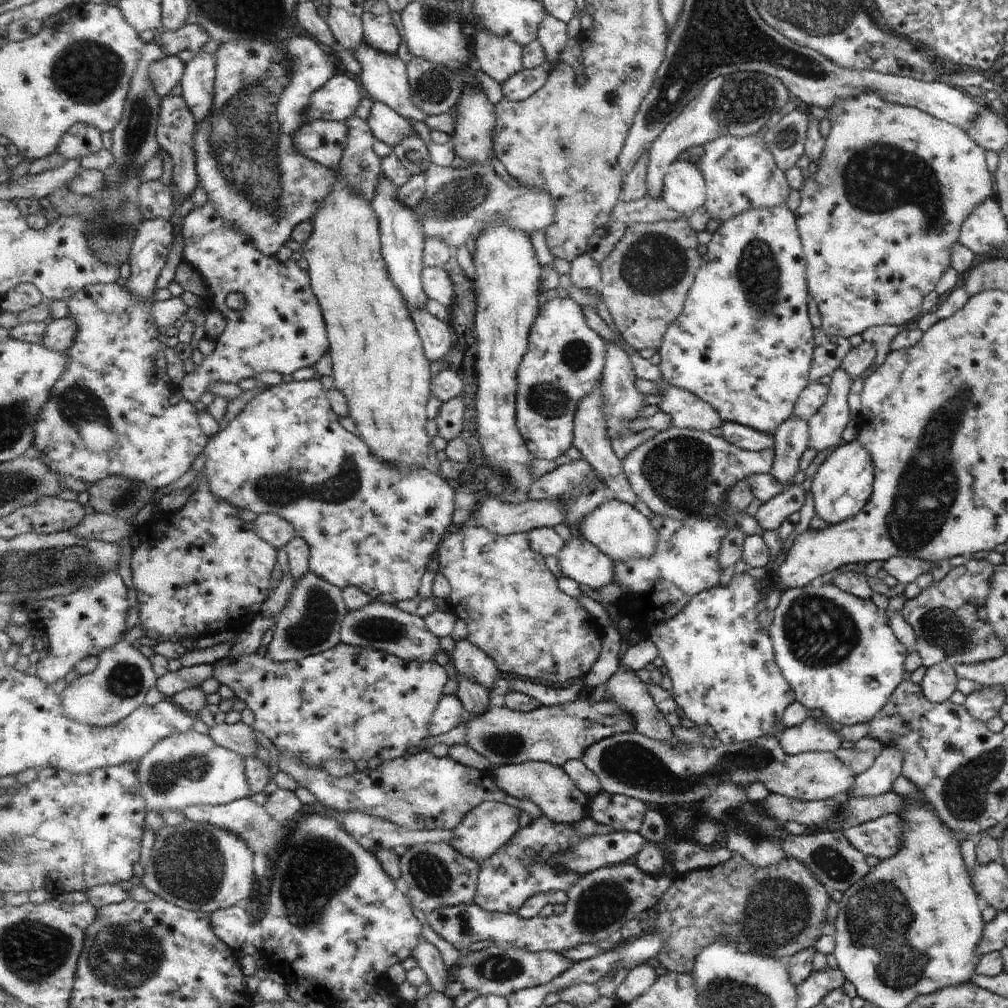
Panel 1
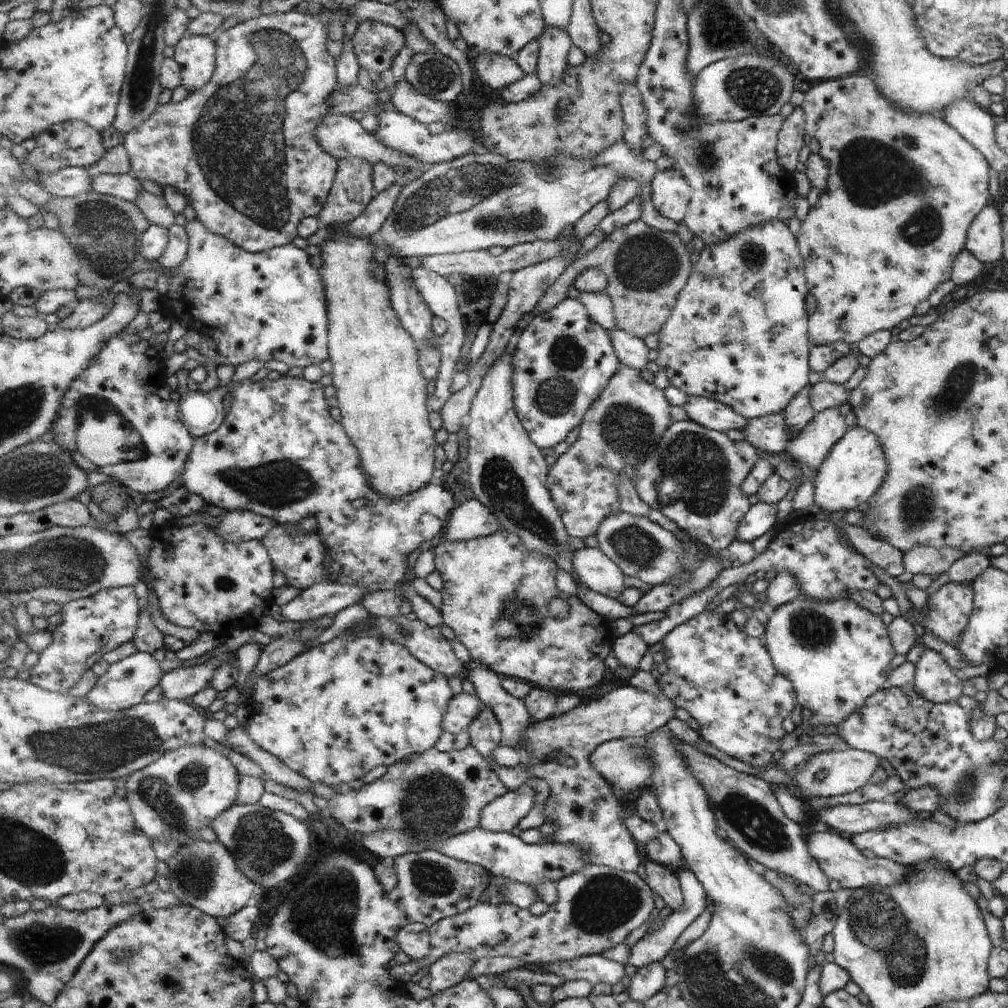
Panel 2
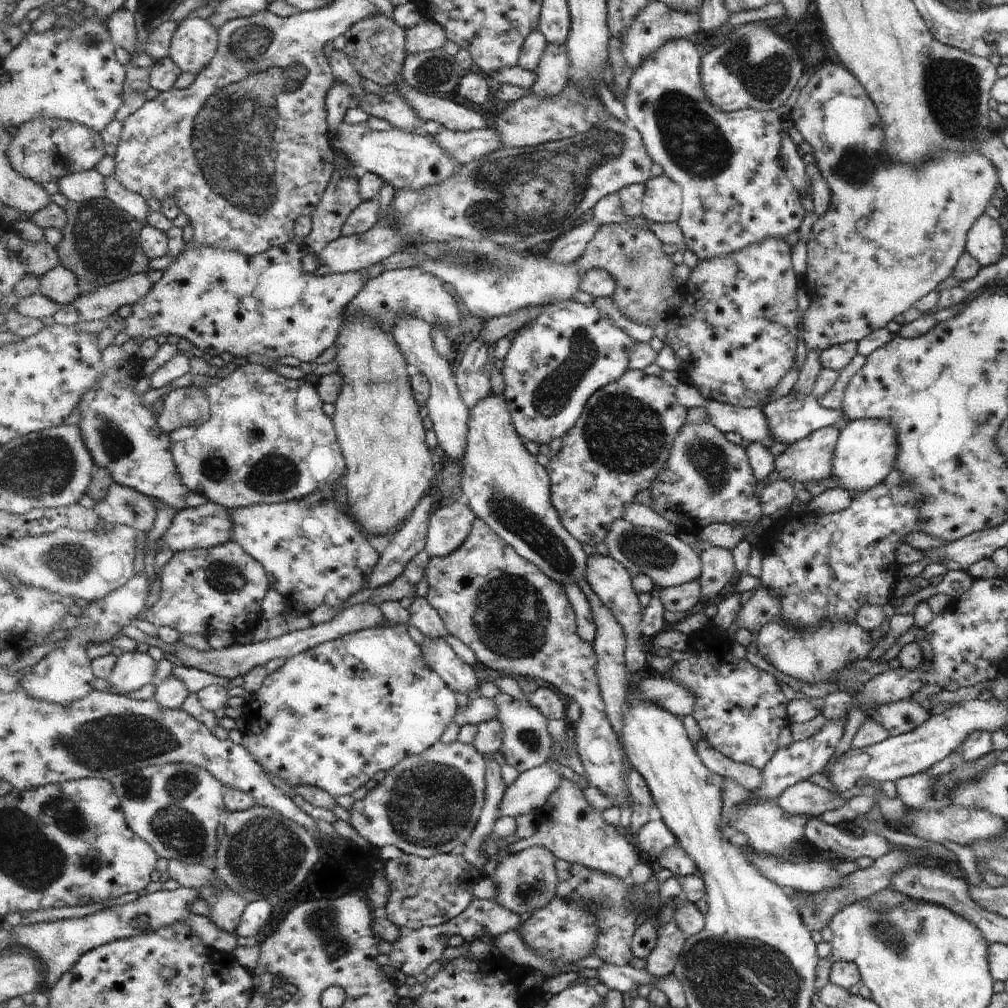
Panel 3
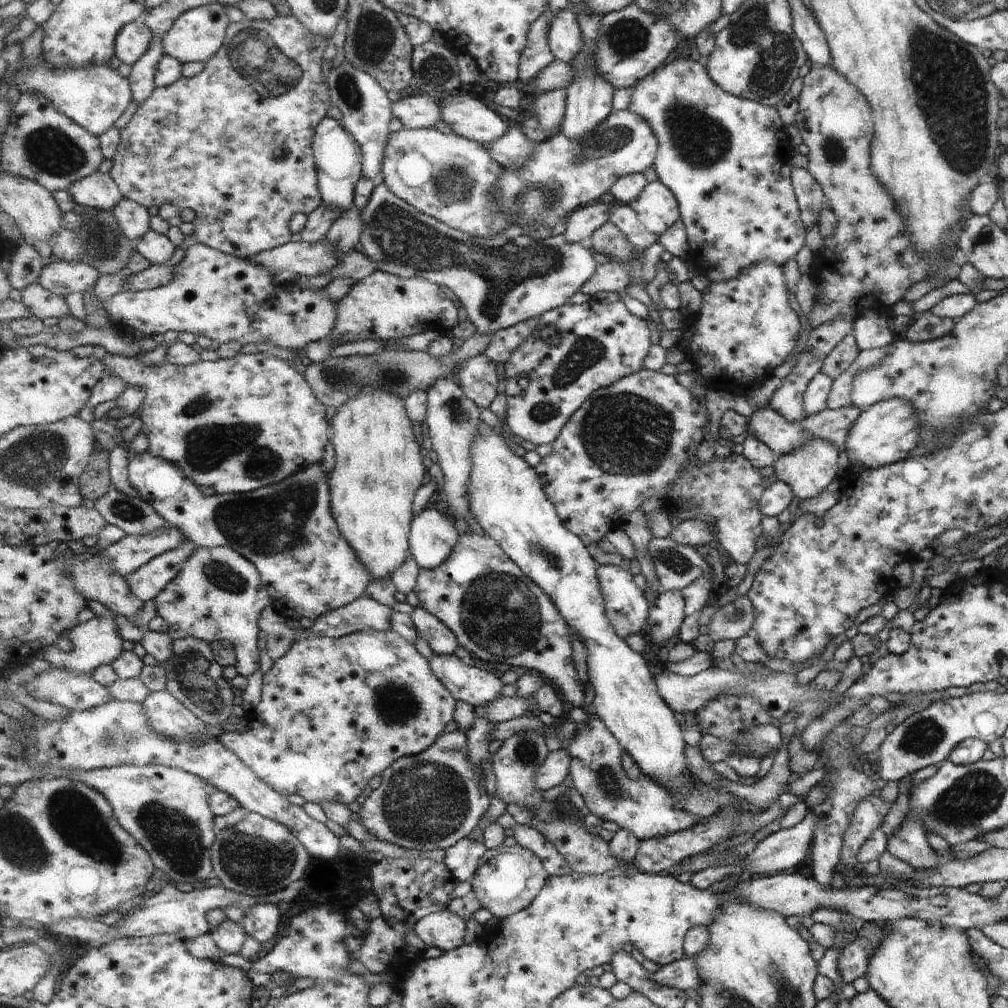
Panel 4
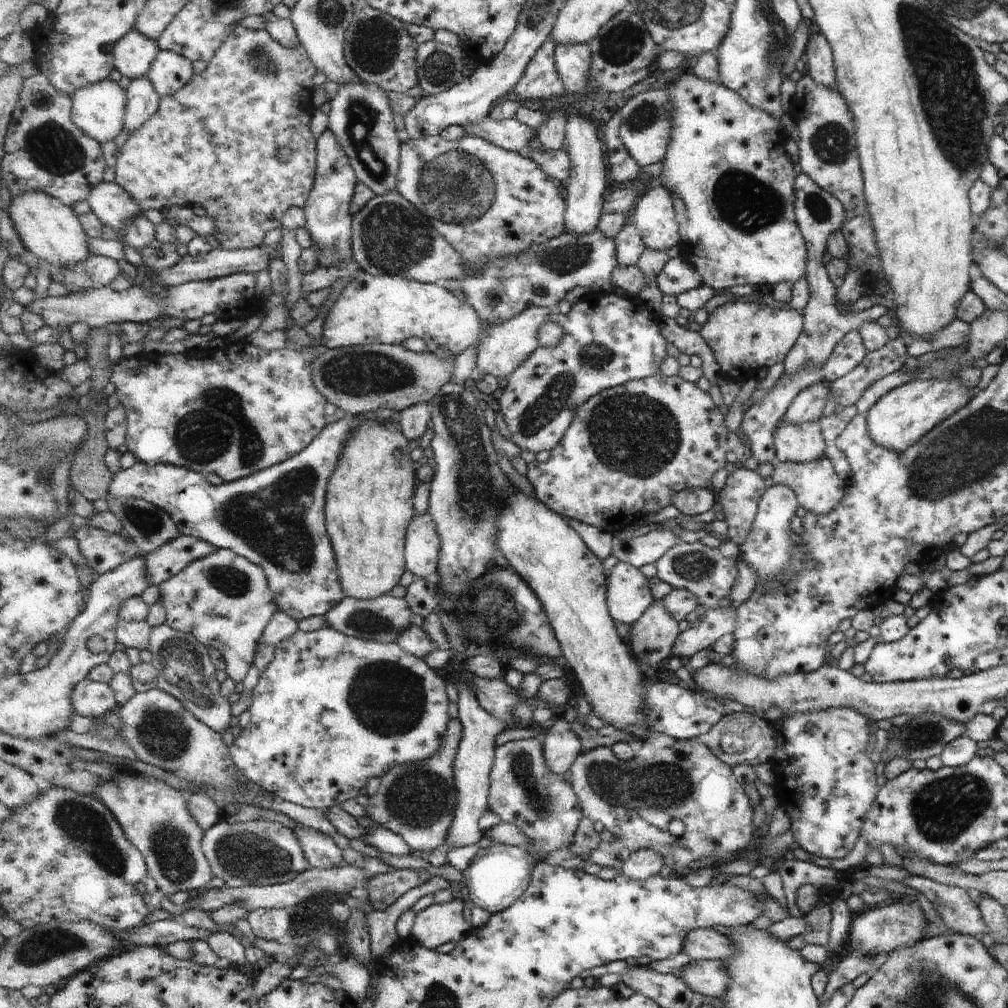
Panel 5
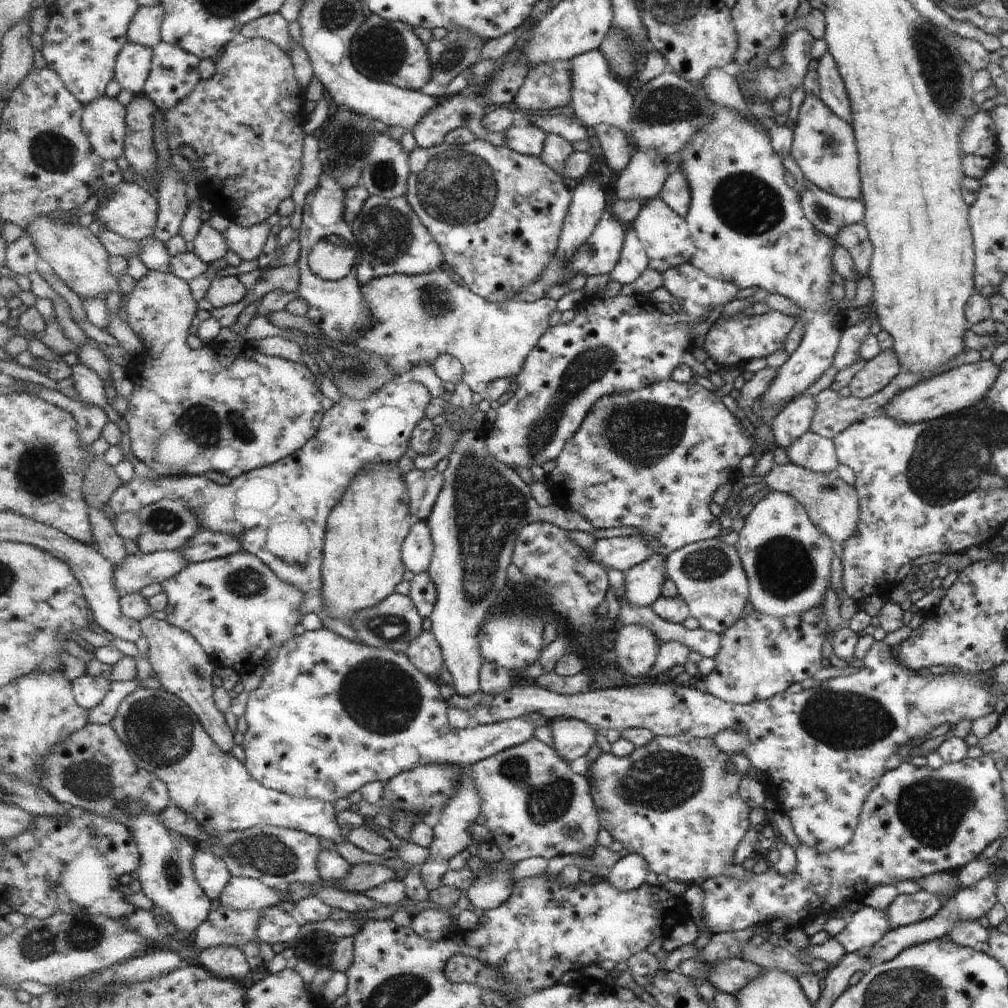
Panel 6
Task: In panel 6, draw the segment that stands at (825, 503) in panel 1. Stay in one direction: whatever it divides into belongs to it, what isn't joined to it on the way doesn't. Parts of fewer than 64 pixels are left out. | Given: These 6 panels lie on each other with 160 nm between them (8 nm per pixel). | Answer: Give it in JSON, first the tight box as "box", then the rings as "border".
{"box":[883,360,998,424],"border":[[[979,360],[976,363],[967,363],[938,375],[933,374],[905,390],[892,394],[891,398],[887,399],[886,405],[883,405],[883,417],[897,419],[905,424],[915,424],[930,421],[970,406],[982,405],[984,394],[989,390],[997,373],[998,366],[994,365],[991,360]]]}

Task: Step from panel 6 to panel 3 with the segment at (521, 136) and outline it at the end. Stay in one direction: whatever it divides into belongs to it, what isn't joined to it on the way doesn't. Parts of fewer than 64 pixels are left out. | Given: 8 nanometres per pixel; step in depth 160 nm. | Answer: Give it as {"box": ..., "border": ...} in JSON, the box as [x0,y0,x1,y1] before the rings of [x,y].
{"box":[396,83,487,132],"border":[[[405,83],[396,89],[420,119],[439,122],[453,132],[487,128],[485,116],[473,108],[439,98],[435,94],[421,92]]]}

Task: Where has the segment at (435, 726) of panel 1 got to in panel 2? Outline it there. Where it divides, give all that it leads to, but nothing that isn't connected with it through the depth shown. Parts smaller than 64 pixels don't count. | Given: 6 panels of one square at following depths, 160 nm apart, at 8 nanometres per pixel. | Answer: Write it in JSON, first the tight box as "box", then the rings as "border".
{"box":[443,693,483,736],"border":[[[459,693],[450,701],[443,719],[443,730],[457,736],[467,731],[468,726],[476,720],[482,712],[483,706],[480,698],[475,694]]]}

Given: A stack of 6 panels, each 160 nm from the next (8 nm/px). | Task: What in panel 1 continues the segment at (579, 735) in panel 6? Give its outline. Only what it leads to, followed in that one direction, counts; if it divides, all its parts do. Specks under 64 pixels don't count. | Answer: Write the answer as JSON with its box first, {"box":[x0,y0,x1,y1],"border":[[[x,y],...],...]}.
{"box":[452,801,519,864],"border":[[[487,801],[477,806],[471,812],[471,819],[465,820],[454,829],[454,839],[452,845],[459,854],[467,858],[476,860],[479,864],[490,856],[493,856],[506,842],[509,842],[519,826],[519,809],[501,801]]]}

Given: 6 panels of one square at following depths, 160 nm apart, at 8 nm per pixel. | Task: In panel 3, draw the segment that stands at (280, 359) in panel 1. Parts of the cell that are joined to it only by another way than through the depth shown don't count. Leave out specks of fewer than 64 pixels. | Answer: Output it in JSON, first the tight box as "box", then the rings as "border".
{"box":[124,242,369,367],"border":[[[288,242],[283,247],[275,247],[268,251],[256,254],[255,256],[247,256],[239,251],[214,247],[211,245],[201,245],[193,247],[181,253],[173,264],[163,271],[163,276],[152,286],[147,293],[135,306],[133,306],[133,315],[126,317],[127,326],[124,329],[127,335],[143,336],[145,339],[153,339],[159,334],[176,334],[178,337],[187,338],[193,342],[196,347],[210,354],[211,356],[220,356],[221,354],[231,354],[233,358],[249,358],[253,354],[261,354],[271,359],[283,358],[283,356],[294,356],[299,360],[301,366],[306,367],[312,362],[317,362],[317,358],[335,344],[338,340],[339,329],[346,320],[346,308],[350,302],[362,292],[363,287],[369,280],[365,279],[365,271],[352,273],[333,273],[330,272],[325,276],[316,276],[313,273],[303,272],[303,258],[305,258],[306,249],[302,245]]]}

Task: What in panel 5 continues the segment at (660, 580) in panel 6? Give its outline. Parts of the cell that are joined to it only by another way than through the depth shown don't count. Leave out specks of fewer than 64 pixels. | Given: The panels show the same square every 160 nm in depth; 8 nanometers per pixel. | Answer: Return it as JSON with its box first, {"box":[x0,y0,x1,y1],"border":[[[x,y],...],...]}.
{"box":[607,562,657,626],"border":[[[619,562],[607,578],[608,606],[614,620],[631,626],[657,601],[650,589],[651,579],[631,563]]]}

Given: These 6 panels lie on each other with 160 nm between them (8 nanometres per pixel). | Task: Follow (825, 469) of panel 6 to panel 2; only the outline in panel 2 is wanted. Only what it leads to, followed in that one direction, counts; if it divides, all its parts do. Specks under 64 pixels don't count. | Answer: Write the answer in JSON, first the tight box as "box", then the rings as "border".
{"box":[683,395,748,432],"border":[[[688,395],[688,401],[683,405],[687,420],[695,421],[705,428],[727,432],[727,430],[742,430],[748,420],[735,412],[725,403],[699,395]]]}

